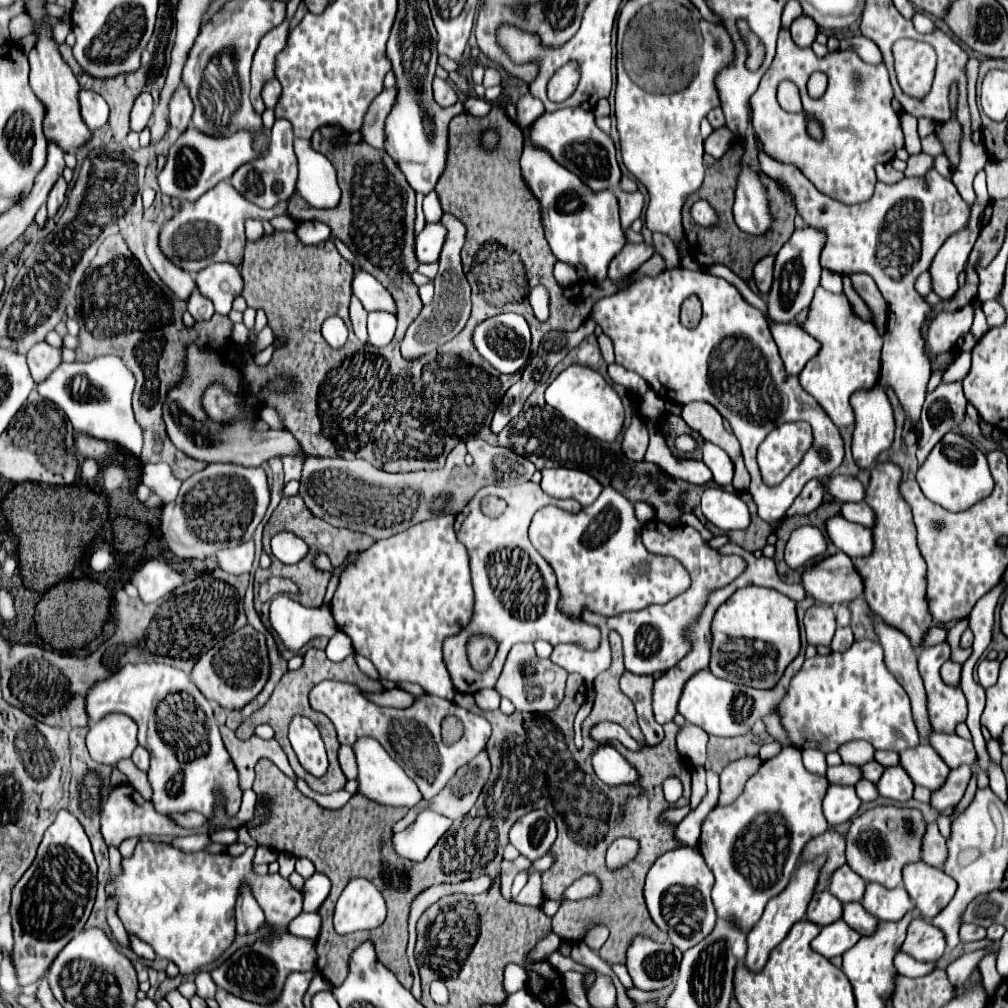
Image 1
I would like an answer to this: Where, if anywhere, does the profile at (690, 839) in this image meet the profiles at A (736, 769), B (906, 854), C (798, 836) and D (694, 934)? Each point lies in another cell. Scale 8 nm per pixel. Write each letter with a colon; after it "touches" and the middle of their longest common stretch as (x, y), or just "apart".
A: touches (718, 790)
B: apart
C: touches (701, 823)
D: touches (689, 845)

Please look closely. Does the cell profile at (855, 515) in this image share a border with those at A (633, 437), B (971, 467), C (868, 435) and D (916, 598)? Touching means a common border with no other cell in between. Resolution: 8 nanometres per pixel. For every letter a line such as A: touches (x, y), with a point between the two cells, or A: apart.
A: apart
B: apart
C: apart
D: touches (872, 511)

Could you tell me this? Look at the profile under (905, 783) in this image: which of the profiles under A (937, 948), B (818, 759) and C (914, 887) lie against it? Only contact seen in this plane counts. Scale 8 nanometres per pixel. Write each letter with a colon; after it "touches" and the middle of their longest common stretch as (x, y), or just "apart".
A: apart
B: apart
C: apart

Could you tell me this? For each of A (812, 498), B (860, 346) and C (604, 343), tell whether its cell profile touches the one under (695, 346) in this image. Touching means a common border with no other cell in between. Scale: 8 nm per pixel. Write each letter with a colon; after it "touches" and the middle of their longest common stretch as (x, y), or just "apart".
A: touches (800, 492)
B: touches (817, 403)
C: touches (612, 345)

